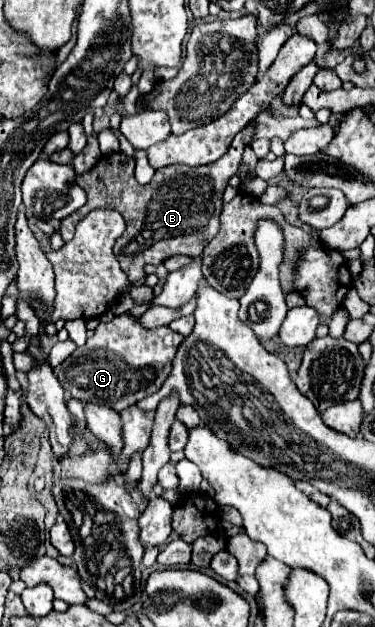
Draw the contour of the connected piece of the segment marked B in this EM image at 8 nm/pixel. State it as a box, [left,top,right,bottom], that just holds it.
[59,123,255,283]

